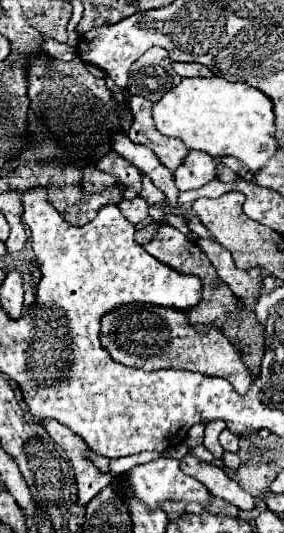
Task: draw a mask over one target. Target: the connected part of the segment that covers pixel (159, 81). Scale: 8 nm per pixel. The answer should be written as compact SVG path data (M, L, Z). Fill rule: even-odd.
M152 47L132 63L126 95L140 95L156 103L180 81L182 77L172 69L168 51L162 47Z

